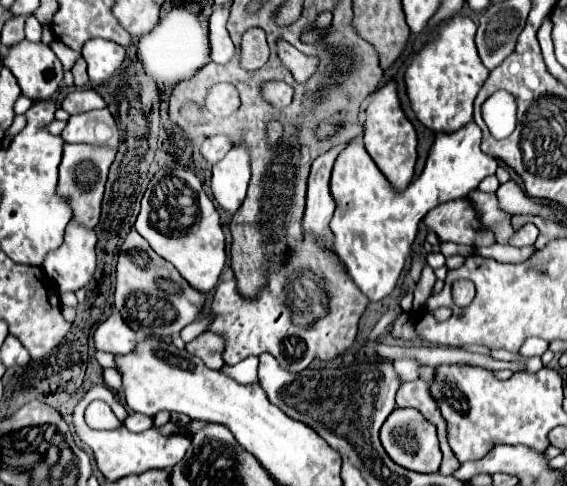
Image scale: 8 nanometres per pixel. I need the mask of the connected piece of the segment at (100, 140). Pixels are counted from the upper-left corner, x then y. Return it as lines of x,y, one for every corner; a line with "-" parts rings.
95,109
79,115
71,115
61,137
67,143
89,143
119,147
119,129
109,109

